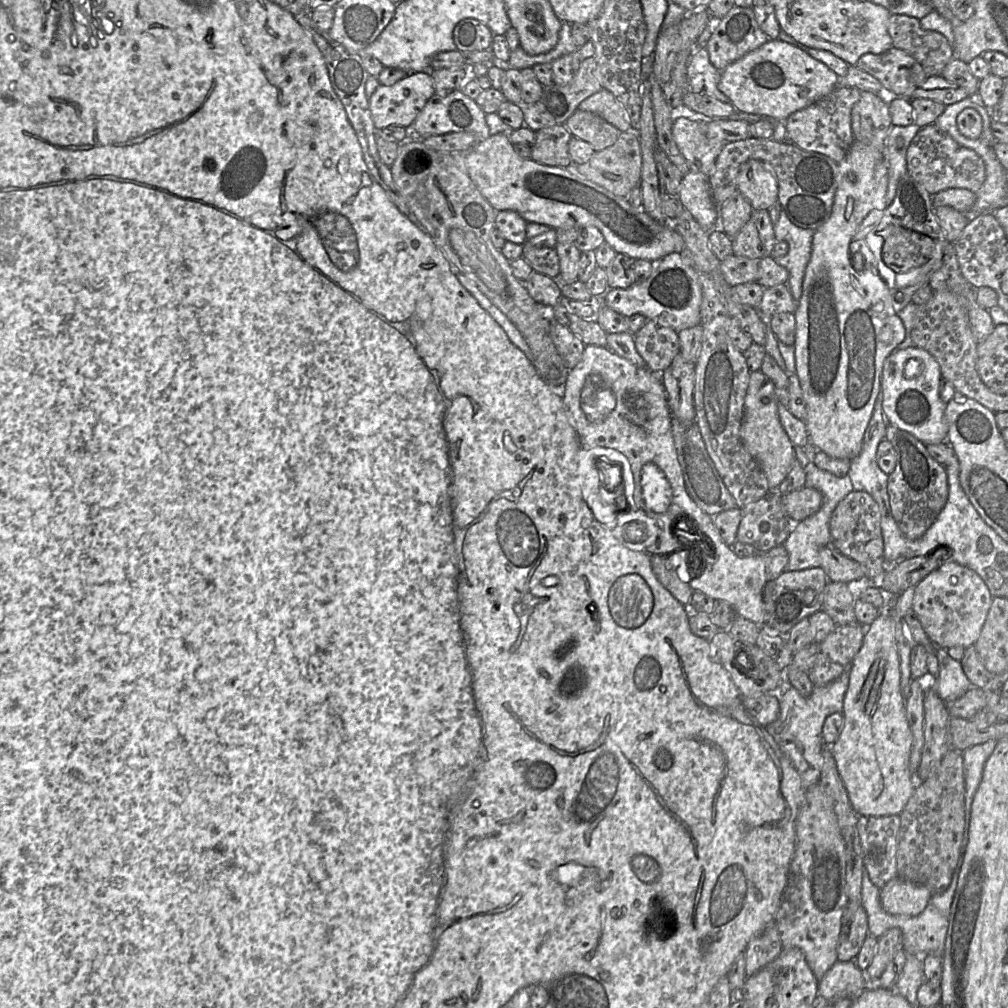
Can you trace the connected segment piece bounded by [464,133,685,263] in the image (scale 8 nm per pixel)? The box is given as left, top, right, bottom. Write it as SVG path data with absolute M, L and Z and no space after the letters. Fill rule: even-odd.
M508 133L490 135L487 139L476 142L464 152L464 162L470 178L496 211L514 210L525 221L541 223L552 229L573 227L578 230L581 226L595 226L613 250L626 254L632 259L645 259L657 263L667 254L685 250L684 239L674 230L670 221L654 220L642 208L632 207L625 197L617 196L581 176L574 171L572 165L549 166L535 162L531 158L520 157L514 151Z

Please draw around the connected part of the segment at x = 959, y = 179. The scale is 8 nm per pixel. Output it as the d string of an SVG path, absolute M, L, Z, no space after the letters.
M934 123L921 127L911 140L906 152L906 166L911 177L932 196L950 188L976 192L986 178L983 159L974 150L956 142Z

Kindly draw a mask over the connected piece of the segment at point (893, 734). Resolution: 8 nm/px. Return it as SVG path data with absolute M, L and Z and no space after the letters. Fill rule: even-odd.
M881 610L877 619L865 628L862 647L851 663L842 711L843 729L836 742L830 746L851 805L859 816L900 815L916 788L915 778L909 767L913 735L906 717L906 701L900 681L894 621L887 611Z

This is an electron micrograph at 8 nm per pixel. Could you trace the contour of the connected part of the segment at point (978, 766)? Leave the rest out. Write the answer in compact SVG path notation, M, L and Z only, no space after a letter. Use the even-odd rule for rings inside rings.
M989 740L982 744L969 747L962 752L965 782L965 823L963 838L967 826L970 826L971 805L982 779L984 764L993 752L996 742L995 740Z

